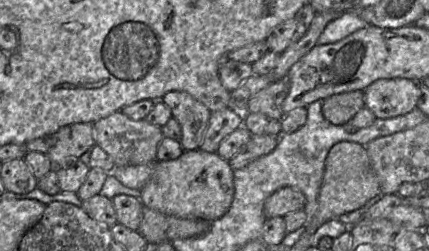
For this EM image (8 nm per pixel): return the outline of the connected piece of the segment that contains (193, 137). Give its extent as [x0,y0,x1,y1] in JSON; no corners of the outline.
[162,91,210,151]

